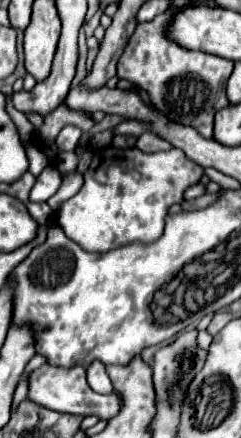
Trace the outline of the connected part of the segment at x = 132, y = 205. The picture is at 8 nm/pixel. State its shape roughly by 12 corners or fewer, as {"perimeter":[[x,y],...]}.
{"perimeter":[[98,148],[56,210],[88,252],[156,242],[204,168]]}

